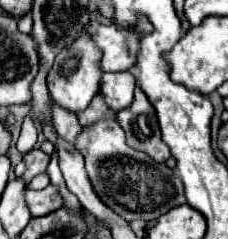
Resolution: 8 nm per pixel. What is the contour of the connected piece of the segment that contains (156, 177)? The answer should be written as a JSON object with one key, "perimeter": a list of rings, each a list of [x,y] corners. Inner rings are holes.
{"perimeter":[[[106,119],[106,121],[98,121],[94,123],[92,127],[88,129],[82,129],[78,141],[76,141],[76,147],[78,151],[84,155],[86,159],[86,171],[88,171],[88,177],[98,193],[98,197],[112,209],[116,211],[118,215],[122,215],[126,221],[136,221],[136,219],[144,219],[144,221],[152,221],[152,219],[158,219],[160,215],[164,215],[166,211],[170,211],[172,207],[178,207],[178,205],[184,205],[184,187],[182,187],[182,181],[176,177],[174,181],[174,171],[166,165],[166,163],[156,163],[152,161],[152,157],[148,157],[146,153],[142,151],[136,151],[132,147],[128,147],[126,143],[126,135],[122,131],[122,127],[112,121],[112,119]]]}

